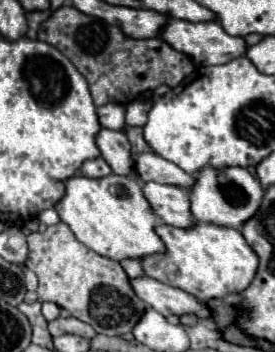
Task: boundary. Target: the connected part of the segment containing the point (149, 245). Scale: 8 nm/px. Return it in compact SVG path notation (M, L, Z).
M111 173L101 179L73 175L63 183L65 195L55 205L55 211L59 213L59 219L69 225L77 241L81 241L91 251L113 261L121 261L125 257L141 259L145 255L165 251L163 241L153 231L157 225L157 217L153 215L149 203L141 193L141 181Z

